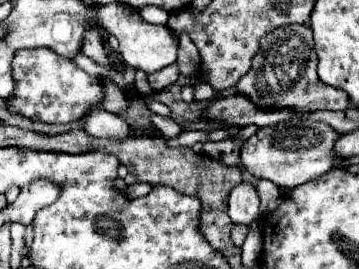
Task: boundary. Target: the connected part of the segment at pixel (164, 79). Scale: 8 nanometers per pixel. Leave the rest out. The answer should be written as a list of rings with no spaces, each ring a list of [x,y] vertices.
[[[175,63],[158,72],[148,75],[148,81],[153,90],[160,91],[174,84],[178,75],[179,69],[177,63]]]

